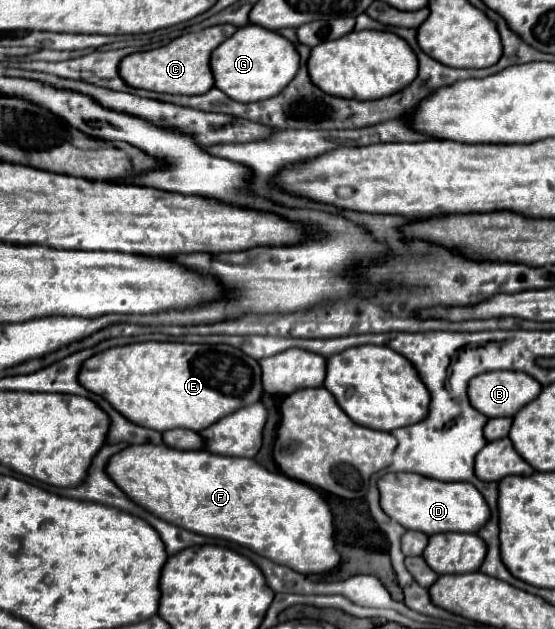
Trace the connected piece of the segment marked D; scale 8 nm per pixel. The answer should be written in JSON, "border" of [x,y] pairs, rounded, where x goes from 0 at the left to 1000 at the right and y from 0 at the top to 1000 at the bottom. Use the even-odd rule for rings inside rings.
{"border":[[[694,752],[683,762],[683,781],[686,781],[686,806],[694,809],[694,816],[705,825],[723,831],[733,843],[762,844],[769,851],[816,844],[859,847],[885,822],[874,790],[849,768],[802,768],[802,765],[773,762],[773,758],[751,755],[751,752]]]}

